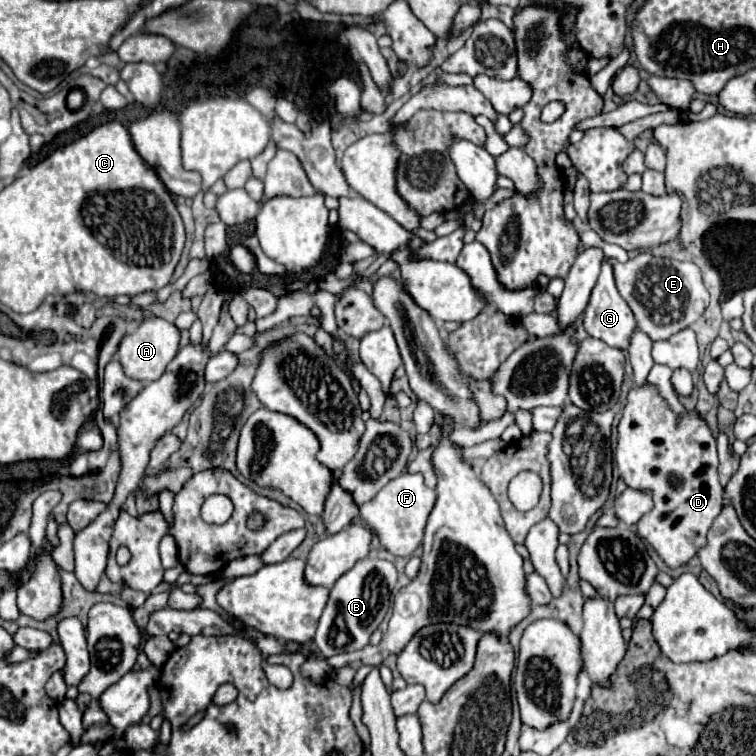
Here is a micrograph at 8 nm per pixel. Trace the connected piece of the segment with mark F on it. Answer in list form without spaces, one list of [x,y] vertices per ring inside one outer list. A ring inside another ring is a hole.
[[[404,471],[400,477],[388,483],[374,499],[370,499],[368,503],[364,503],[364,507],[360,507],[360,519],[372,531],[376,531],[380,545],[386,551],[390,551],[392,555],[410,557],[416,551],[416,547],[422,543],[426,519],[434,507],[434,501],[436,501],[436,491],[424,485],[424,477],[420,473],[412,475]]]

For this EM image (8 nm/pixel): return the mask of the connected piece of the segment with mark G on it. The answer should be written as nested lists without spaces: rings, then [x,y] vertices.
[[[606,261],[602,265],[602,273],[600,279],[596,283],[596,287],[592,289],[588,307],[584,311],[584,329],[590,337],[594,339],[602,339],[604,343],[608,343],[610,347],[618,347],[618,349],[626,349],[628,347],[628,335],[632,335],[632,331],[636,329],[636,319],[630,311],[630,307],[626,305],[626,301],[622,299],[622,295],[618,293],[616,285],[614,285],[614,275],[612,275],[612,265]]]

